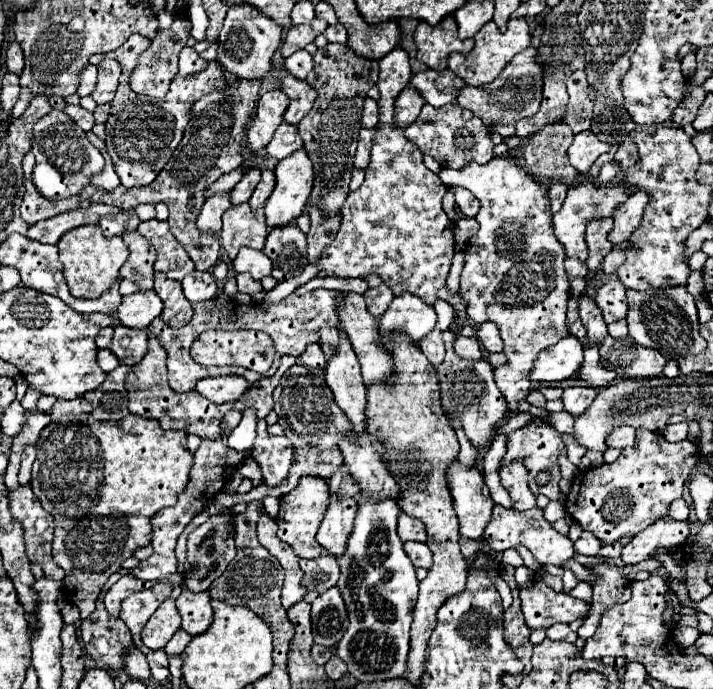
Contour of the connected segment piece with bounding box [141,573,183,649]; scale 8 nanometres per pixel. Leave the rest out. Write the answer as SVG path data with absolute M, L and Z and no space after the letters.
M175 573L169 579L175 583L171 597L161 603L161 607L153 613L153 617L147 621L147 627L143 627L141 633L141 639L149 649L163 649L169 643L169 639L175 635L175 631L181 627L181 617L175 609L175 599L181 593L183 577Z

